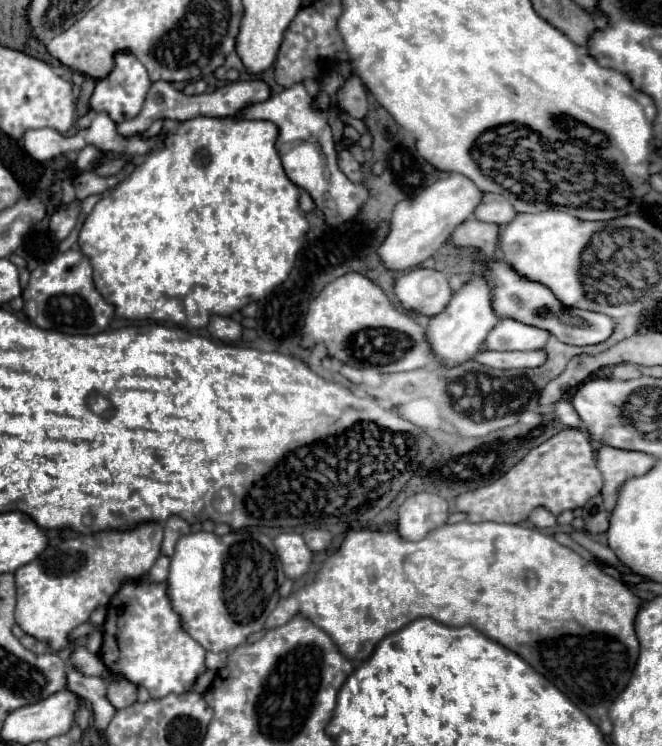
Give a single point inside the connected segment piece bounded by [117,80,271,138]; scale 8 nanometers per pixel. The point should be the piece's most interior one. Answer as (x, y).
(163, 101)

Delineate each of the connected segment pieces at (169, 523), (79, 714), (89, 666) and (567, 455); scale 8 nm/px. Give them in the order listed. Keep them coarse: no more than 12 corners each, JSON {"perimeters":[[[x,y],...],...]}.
{"perimeters":[[[179,516],[165,520],[161,552],[171,556],[175,542],[191,532],[189,522]],[[79,698],[79,710],[75,712],[75,722],[83,730],[89,728],[89,712]],[[73,648],[69,664],[87,676],[101,676],[99,656]],[[583,430],[535,446],[465,492],[471,522],[559,516],[601,492]]]}

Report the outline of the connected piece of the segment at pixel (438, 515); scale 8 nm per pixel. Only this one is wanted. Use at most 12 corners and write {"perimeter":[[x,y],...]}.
{"perimeter":[[413,494],[399,508],[397,530],[421,540],[449,518],[439,494]]}

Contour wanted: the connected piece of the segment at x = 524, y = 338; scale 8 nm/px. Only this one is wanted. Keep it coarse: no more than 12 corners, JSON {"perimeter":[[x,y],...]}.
{"perimeter":[[501,320],[487,350],[539,350],[549,332]]}

